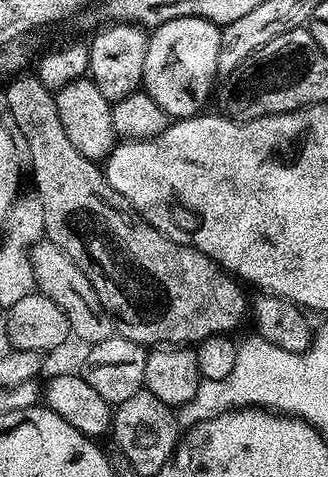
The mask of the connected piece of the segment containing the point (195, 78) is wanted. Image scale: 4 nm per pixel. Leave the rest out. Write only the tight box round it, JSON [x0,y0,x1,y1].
[143,17,223,118]

